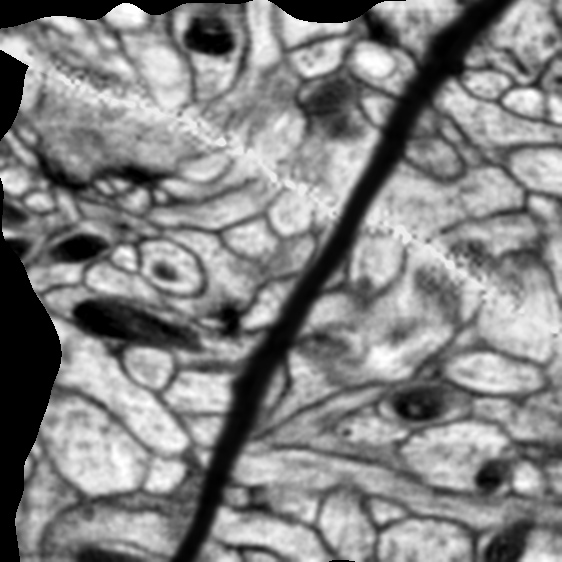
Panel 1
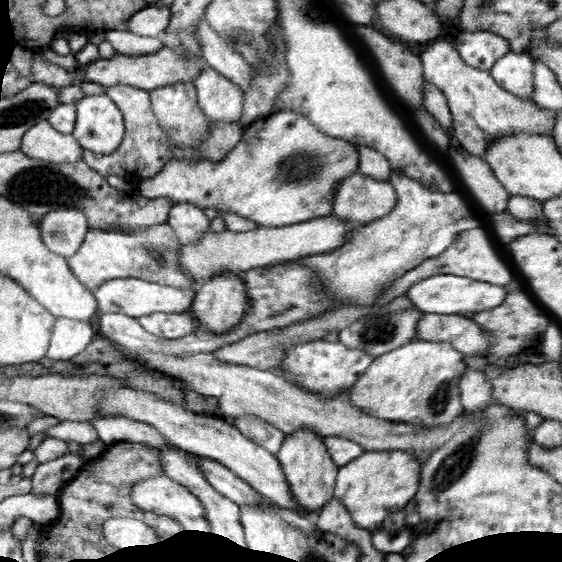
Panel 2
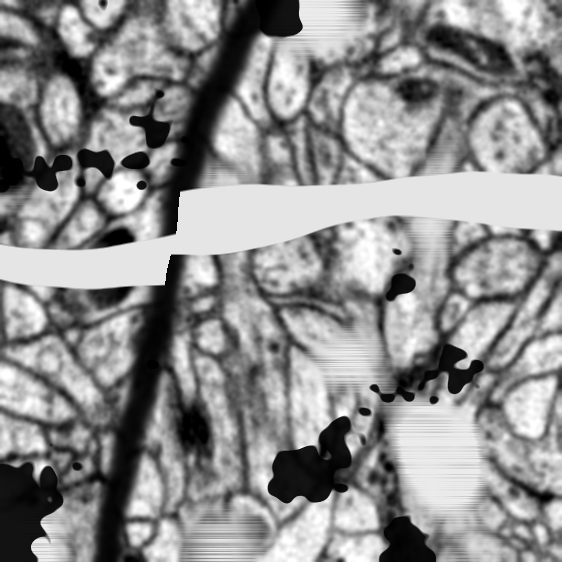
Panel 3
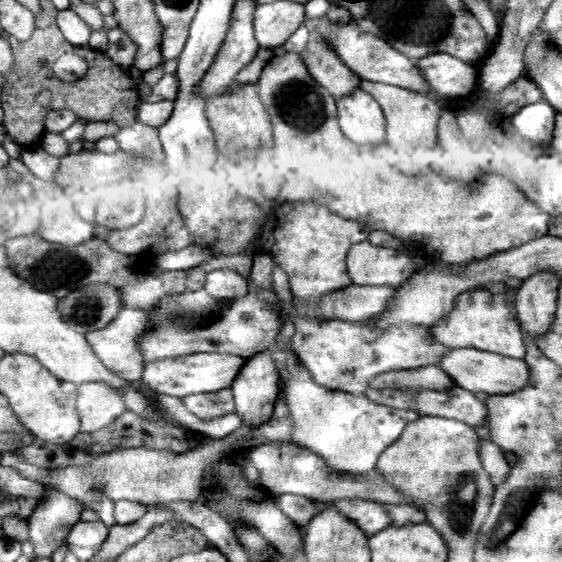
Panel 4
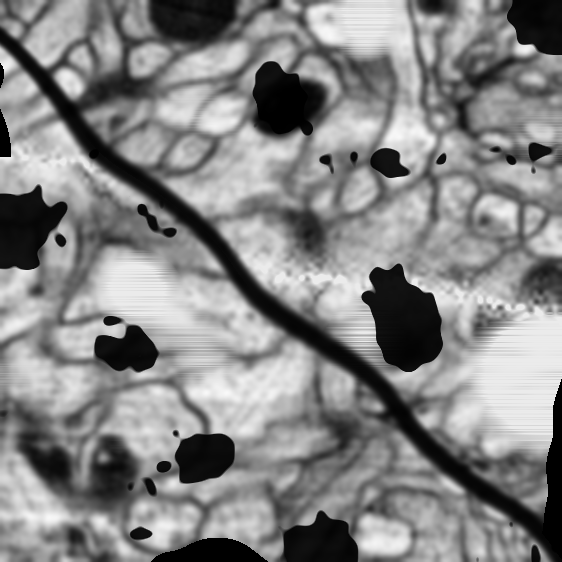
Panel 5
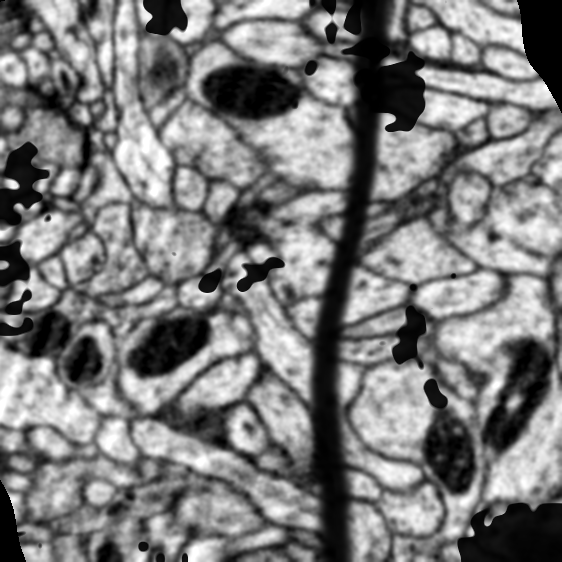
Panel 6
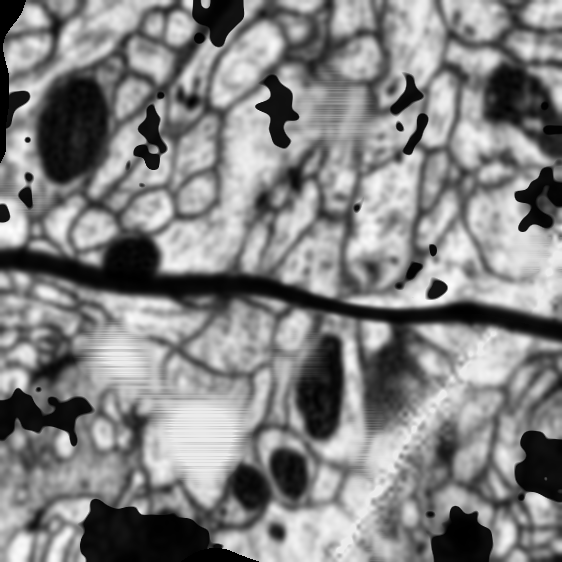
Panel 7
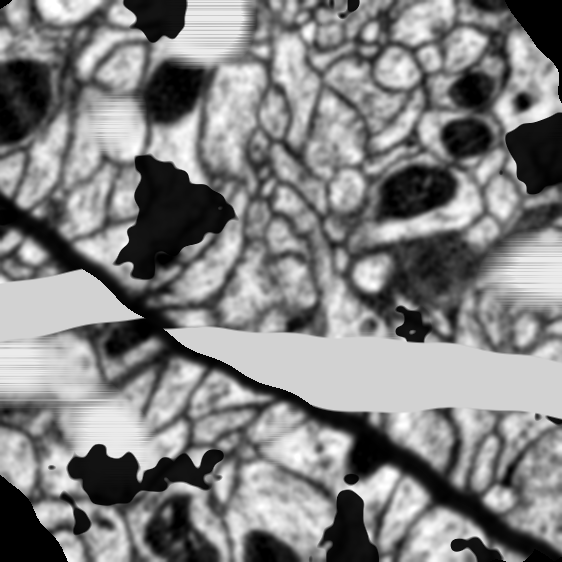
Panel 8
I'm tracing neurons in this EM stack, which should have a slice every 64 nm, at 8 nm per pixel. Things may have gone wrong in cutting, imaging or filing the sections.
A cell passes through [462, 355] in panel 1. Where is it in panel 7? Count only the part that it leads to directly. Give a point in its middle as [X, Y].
[443, 95]

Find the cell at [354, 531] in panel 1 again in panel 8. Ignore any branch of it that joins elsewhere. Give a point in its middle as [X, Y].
[438, 547]

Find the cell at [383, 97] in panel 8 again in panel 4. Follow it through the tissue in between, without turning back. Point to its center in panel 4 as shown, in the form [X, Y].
[163, 231]

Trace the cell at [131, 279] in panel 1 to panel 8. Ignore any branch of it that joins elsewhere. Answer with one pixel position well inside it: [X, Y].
[463, 48]

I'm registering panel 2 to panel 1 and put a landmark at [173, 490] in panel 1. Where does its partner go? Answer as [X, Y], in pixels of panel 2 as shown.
[76, 356]

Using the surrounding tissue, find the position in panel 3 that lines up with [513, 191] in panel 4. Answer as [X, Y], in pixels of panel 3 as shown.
[198, 65]

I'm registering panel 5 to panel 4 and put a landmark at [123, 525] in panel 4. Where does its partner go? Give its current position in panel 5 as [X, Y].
[460, 495]

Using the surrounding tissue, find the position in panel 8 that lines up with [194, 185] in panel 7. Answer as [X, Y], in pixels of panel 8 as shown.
[116, 198]

